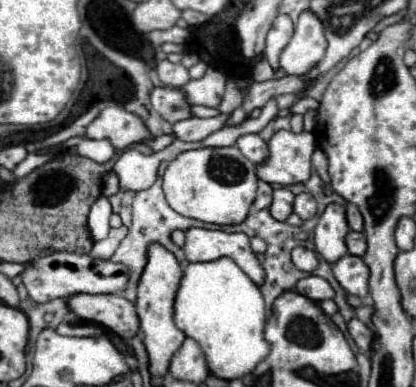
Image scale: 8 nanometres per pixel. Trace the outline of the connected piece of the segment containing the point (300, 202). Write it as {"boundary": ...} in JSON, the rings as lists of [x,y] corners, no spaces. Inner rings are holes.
{"boundary":[[[300,193],[294,199],[294,213],[300,215],[300,219],[312,219],[316,215],[316,201],[310,193]]]}

